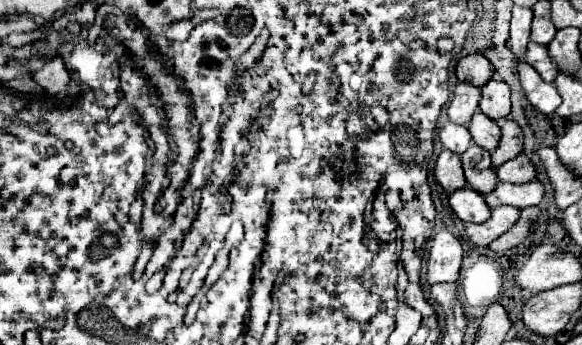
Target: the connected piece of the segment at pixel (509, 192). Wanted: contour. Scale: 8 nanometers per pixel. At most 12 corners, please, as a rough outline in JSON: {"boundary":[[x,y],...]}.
{"boundary":[[497,182],[485,196],[499,204],[527,208],[543,200],[543,184]]}

